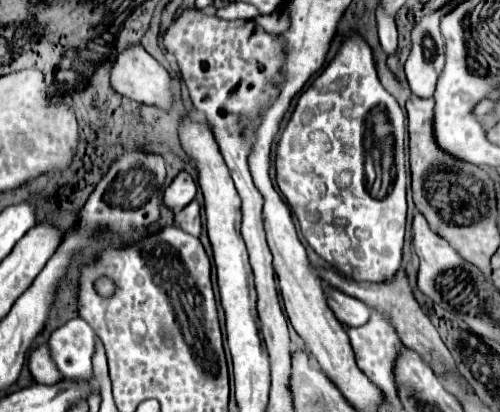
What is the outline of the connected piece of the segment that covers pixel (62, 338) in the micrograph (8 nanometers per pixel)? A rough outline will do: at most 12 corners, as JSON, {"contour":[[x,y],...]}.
{"contour":[[80,318],[52,332],[52,358],[74,380],[92,378],[96,334]]}

